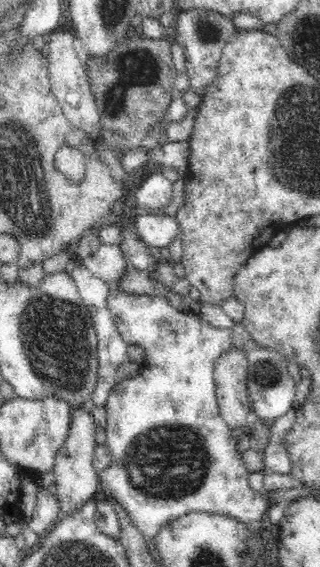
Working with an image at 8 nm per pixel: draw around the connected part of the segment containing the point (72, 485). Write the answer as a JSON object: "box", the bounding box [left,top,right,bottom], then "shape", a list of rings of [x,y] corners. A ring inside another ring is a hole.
{"box":[53,405,100,516],"shape":[[[74,405],[71,410],[70,431],[67,431],[66,441],[63,441],[62,448],[58,451],[53,473],[56,475],[53,492],[60,504],[60,516],[70,512],[70,509],[79,508],[88,498],[96,495],[96,487],[100,487],[99,473],[92,465],[94,451],[97,447],[94,441],[96,421],[90,409],[86,409],[86,405]]]}

